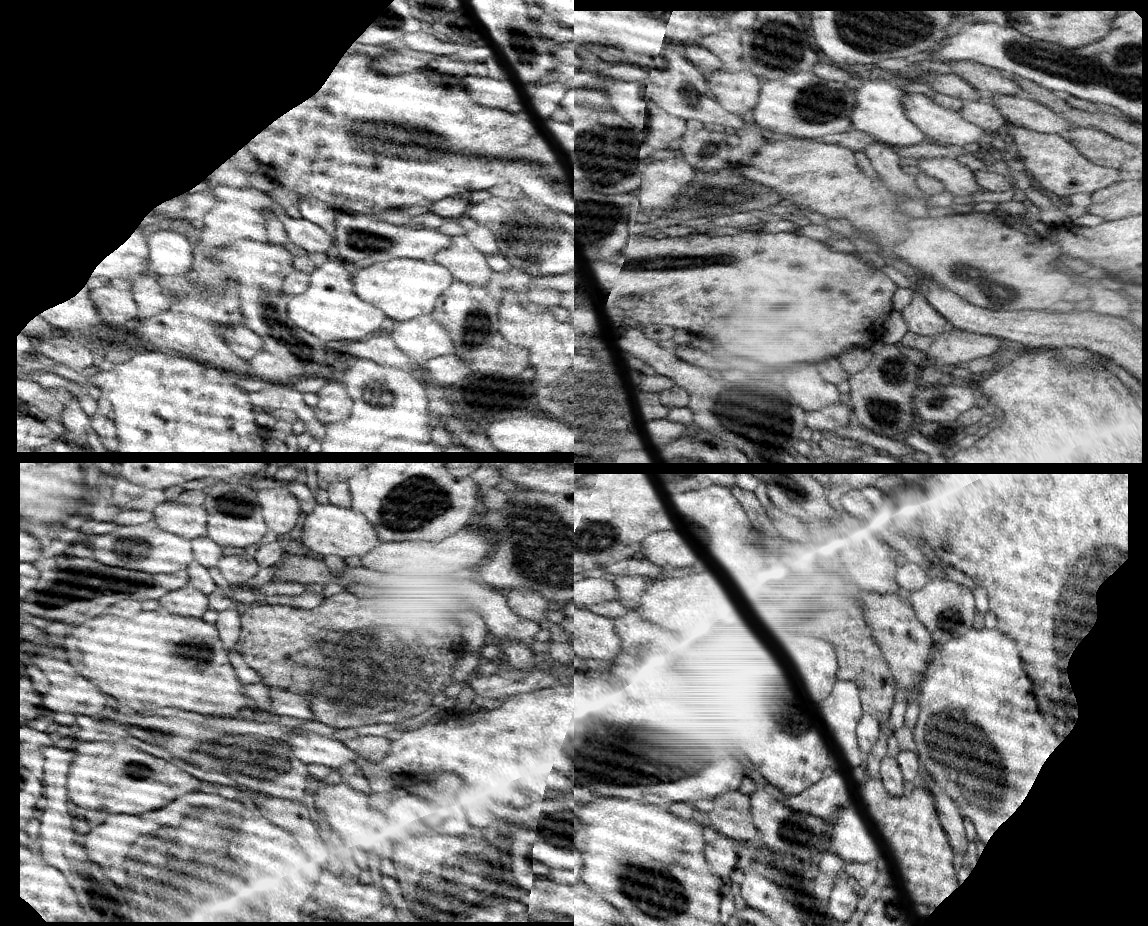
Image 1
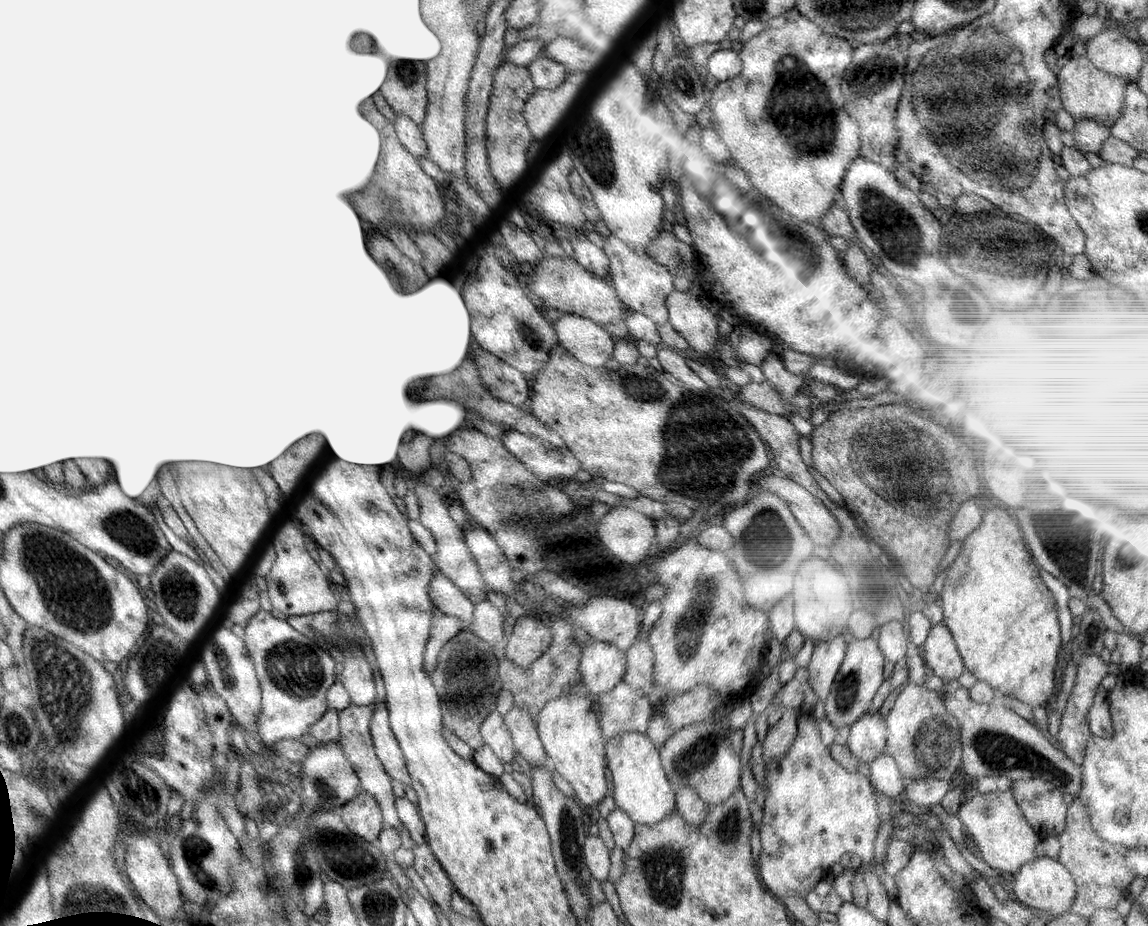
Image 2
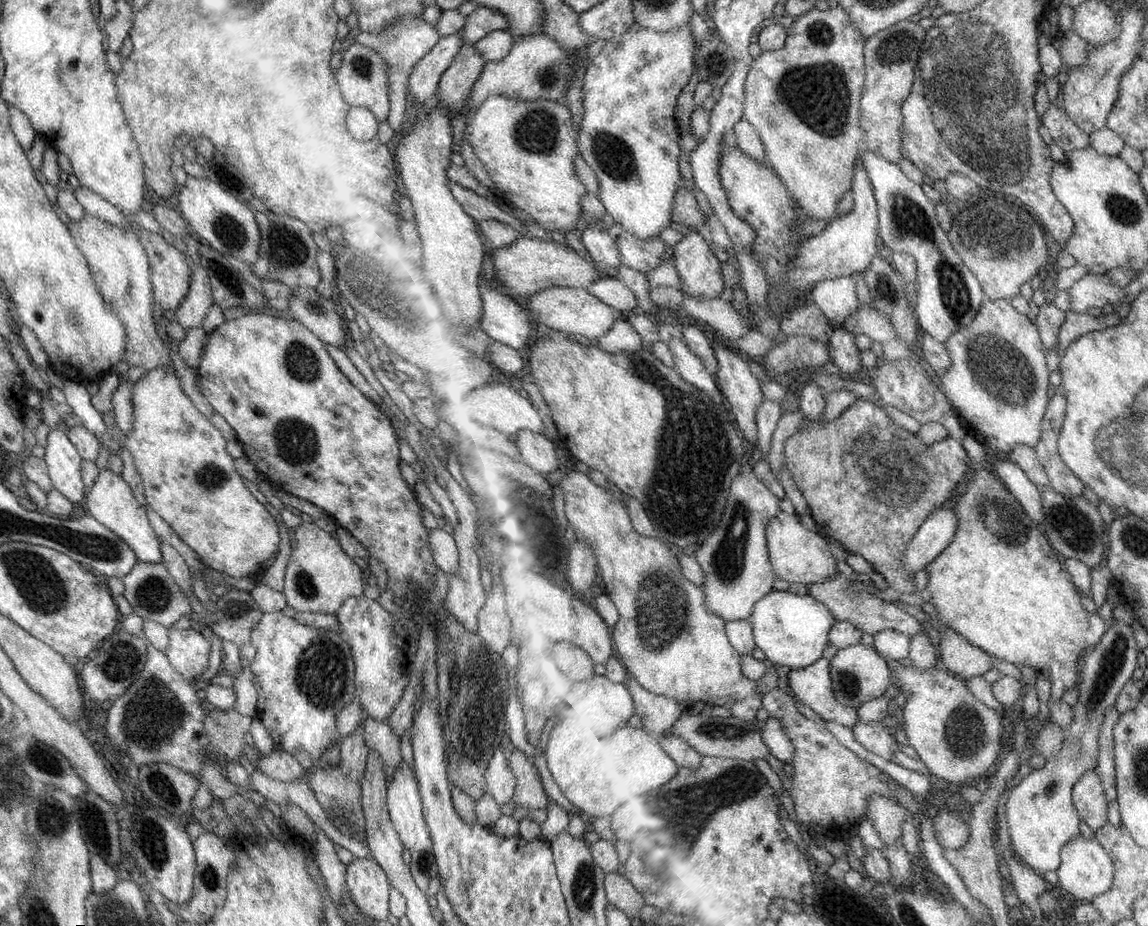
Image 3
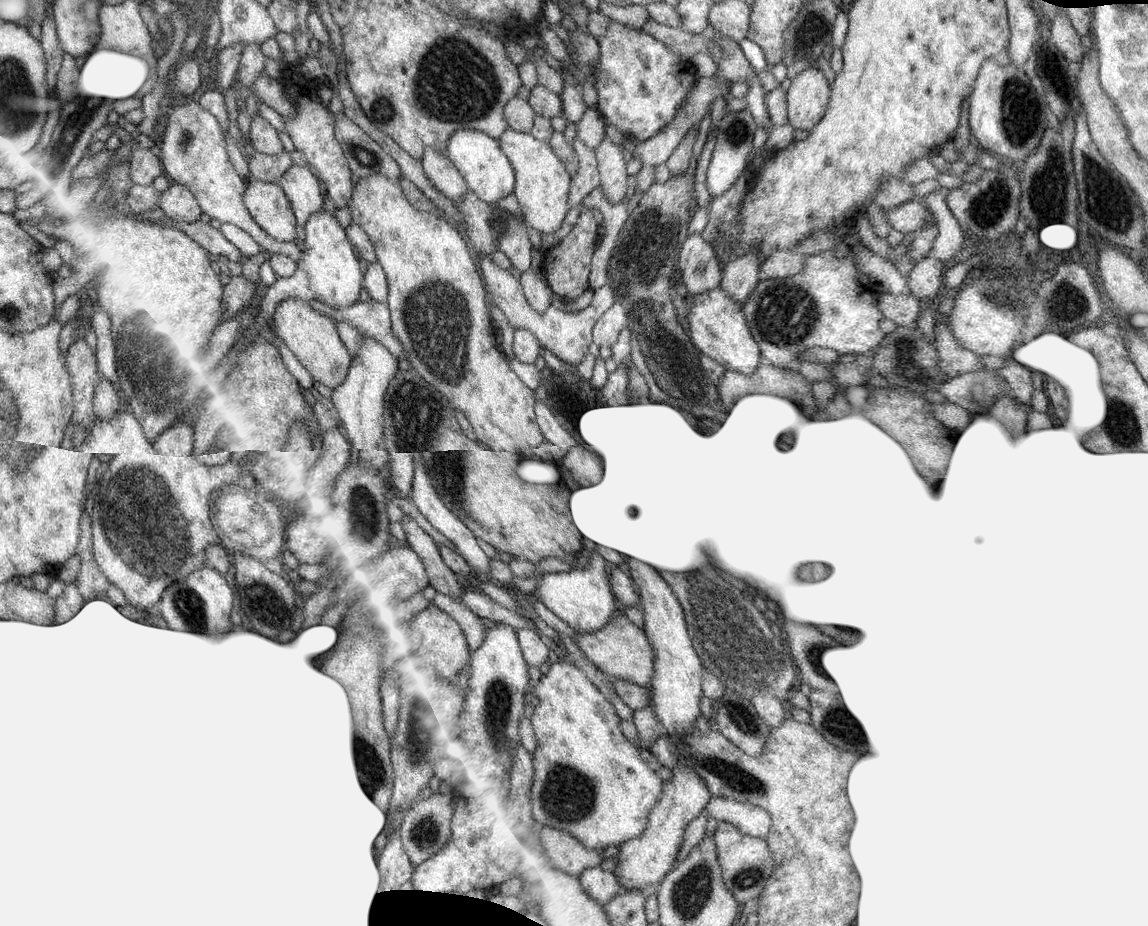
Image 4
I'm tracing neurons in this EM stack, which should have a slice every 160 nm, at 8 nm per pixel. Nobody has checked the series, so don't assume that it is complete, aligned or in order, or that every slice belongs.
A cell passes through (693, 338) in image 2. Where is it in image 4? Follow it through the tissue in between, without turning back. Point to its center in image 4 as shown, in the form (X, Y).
(440, 638)

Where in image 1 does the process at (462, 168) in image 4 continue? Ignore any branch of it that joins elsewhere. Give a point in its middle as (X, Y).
(327, 308)

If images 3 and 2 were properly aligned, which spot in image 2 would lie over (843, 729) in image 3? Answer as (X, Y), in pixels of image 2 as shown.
(838, 745)

